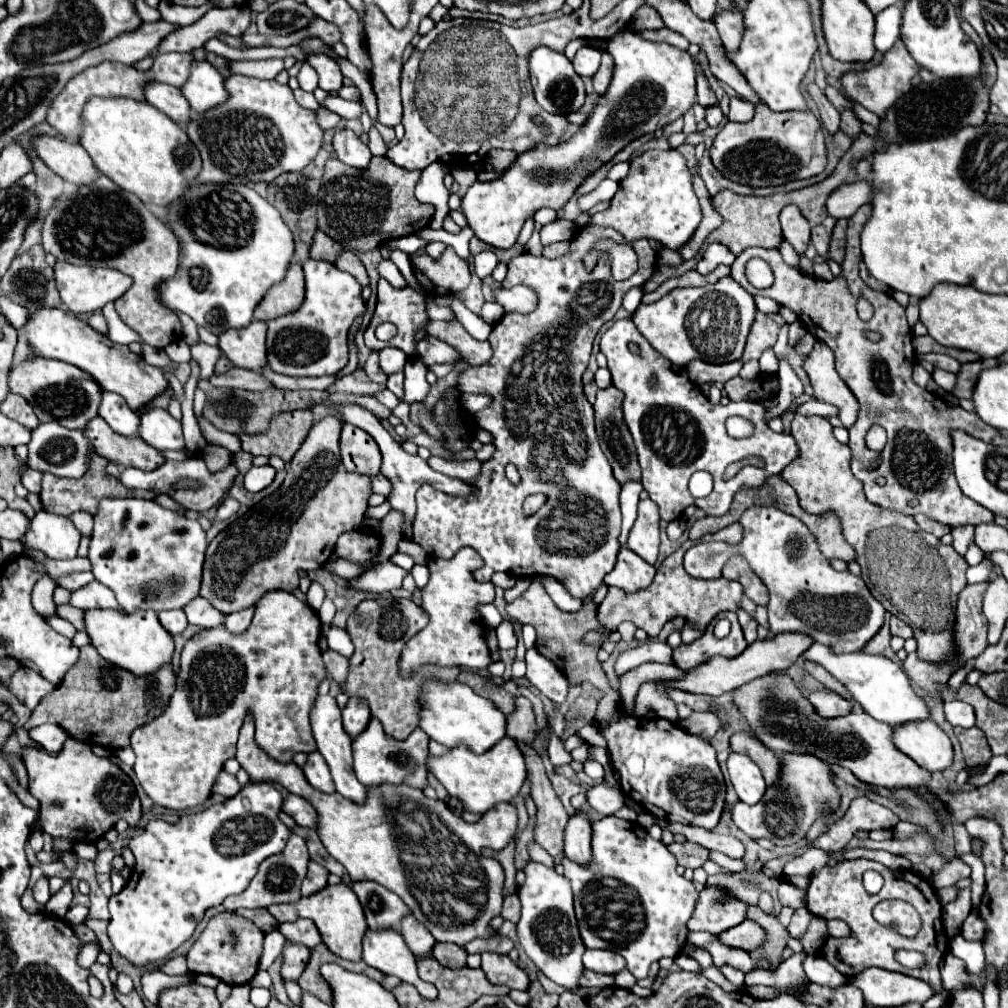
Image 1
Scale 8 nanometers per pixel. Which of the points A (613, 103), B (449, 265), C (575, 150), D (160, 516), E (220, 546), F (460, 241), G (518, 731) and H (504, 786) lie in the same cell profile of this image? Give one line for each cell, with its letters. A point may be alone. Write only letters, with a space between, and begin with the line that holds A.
A C
B
D
E
F
G
H

